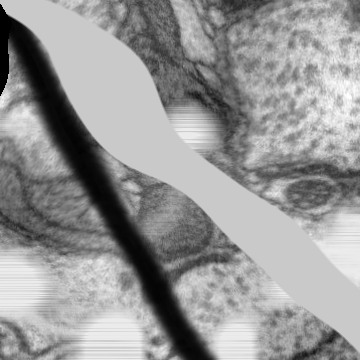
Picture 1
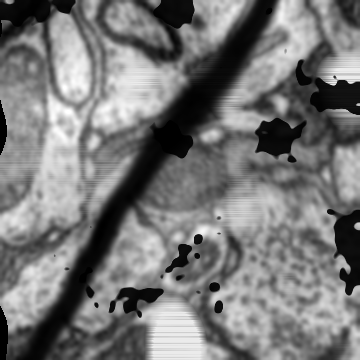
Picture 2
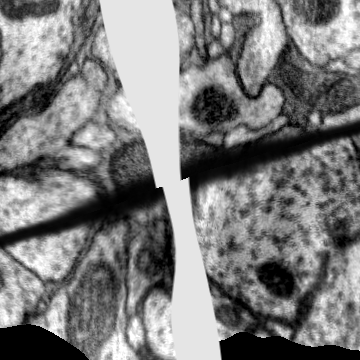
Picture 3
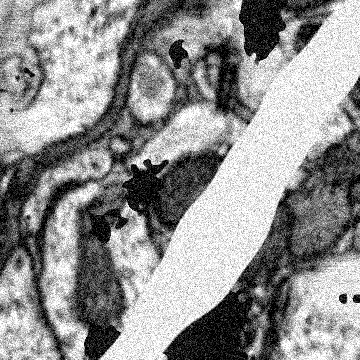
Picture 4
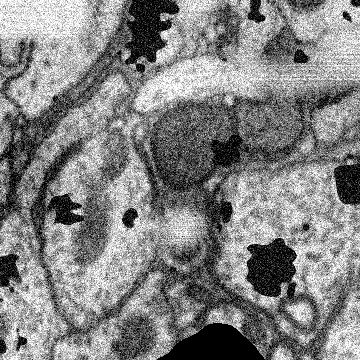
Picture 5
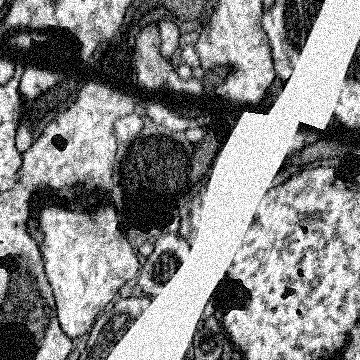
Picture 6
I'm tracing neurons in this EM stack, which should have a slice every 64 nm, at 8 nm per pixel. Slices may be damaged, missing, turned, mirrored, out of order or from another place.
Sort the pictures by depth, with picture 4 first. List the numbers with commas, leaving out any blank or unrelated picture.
4, 5, 1, 3, 2, 6

